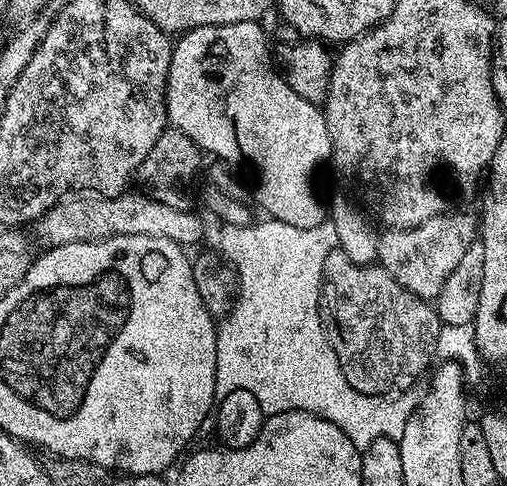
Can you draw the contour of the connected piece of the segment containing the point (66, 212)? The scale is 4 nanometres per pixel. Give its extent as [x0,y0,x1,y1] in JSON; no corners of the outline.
[34,190,204,247]

